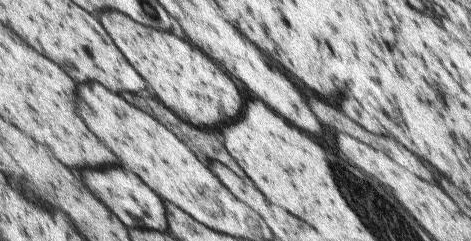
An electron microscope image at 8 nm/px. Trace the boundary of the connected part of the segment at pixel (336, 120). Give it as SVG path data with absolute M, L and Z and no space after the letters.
M308 97L306 101L308 101L312 113L320 119L320 123L324 123L324 125L328 125L328 127L334 127L338 133L346 133L346 135L354 137L354 139L366 143L368 147L372 147L372 149L376 149L376 151L382 151L382 153L388 155L392 161L396 161L398 165L402 165L404 169L412 171L416 177L420 177L420 179L424 179L424 181L428 181L428 183L436 183L432 171L428 171L428 169L424 167L424 161L418 159L412 151L406 151L406 147L398 145L398 143L396 143L394 139L390 139L388 135L382 137L382 135L374 135L374 133L362 129L362 127L356 125L352 119L348 119L342 111L338 111L338 109L334 109L332 105L320 101L318 97Z

